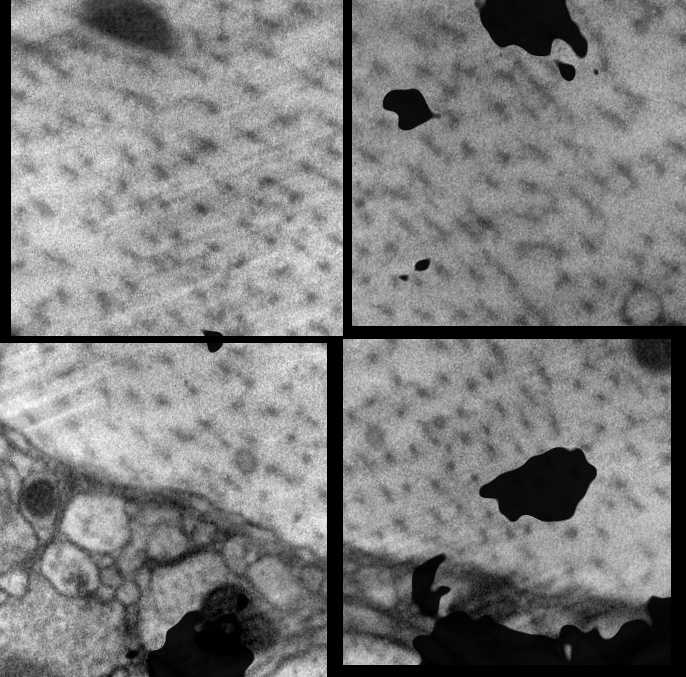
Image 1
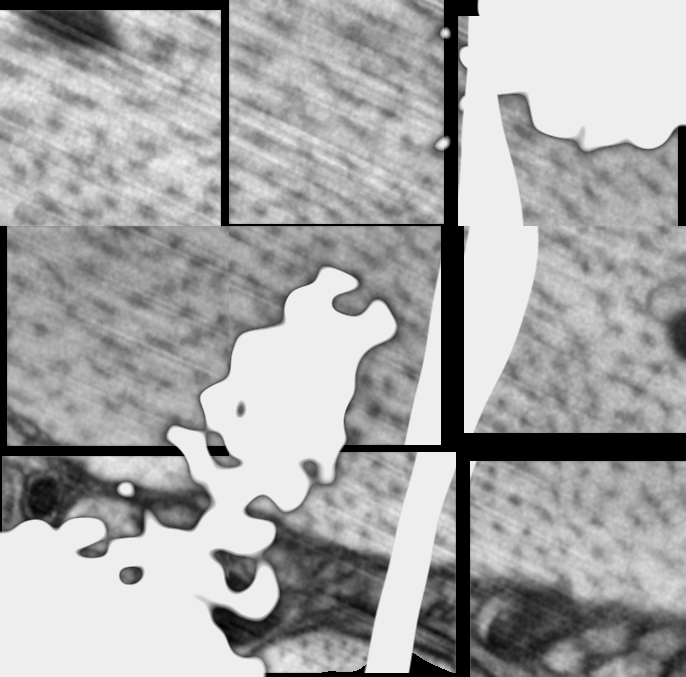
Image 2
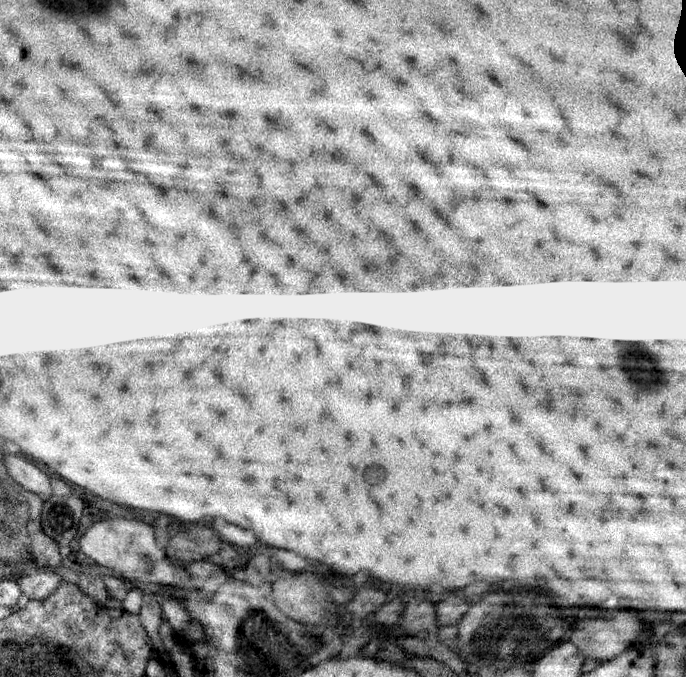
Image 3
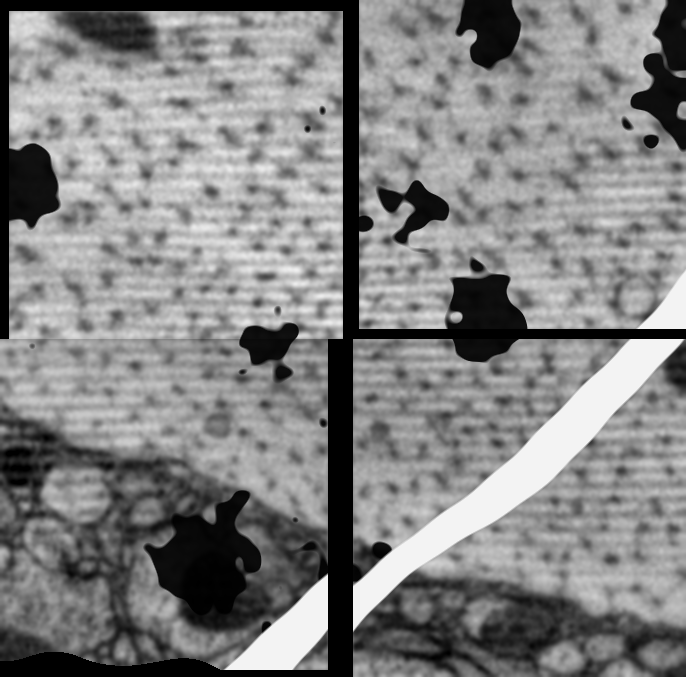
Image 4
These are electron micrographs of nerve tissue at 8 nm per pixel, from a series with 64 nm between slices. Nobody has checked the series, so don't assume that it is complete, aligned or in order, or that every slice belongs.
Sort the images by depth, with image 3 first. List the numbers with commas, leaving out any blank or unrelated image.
3, 2, 4, 1

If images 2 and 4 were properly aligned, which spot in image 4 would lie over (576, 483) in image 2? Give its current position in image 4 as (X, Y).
(574, 485)

